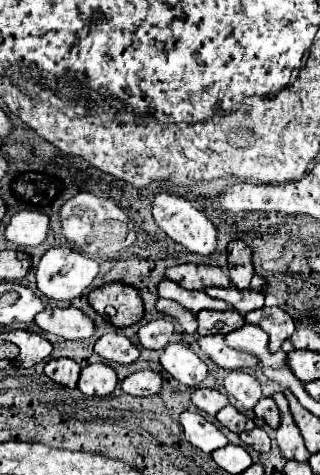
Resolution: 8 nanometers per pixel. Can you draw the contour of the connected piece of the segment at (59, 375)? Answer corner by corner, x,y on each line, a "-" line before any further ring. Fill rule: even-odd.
67,357
51,359
45,365
45,375
49,379
53,379
55,383
65,385
65,387
75,387
79,373
81,373
81,367
73,359
67,359

